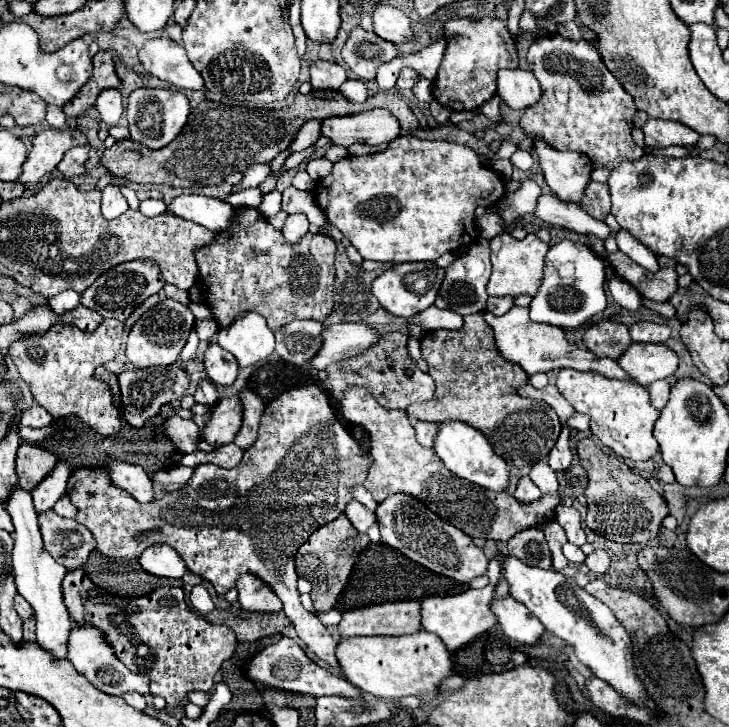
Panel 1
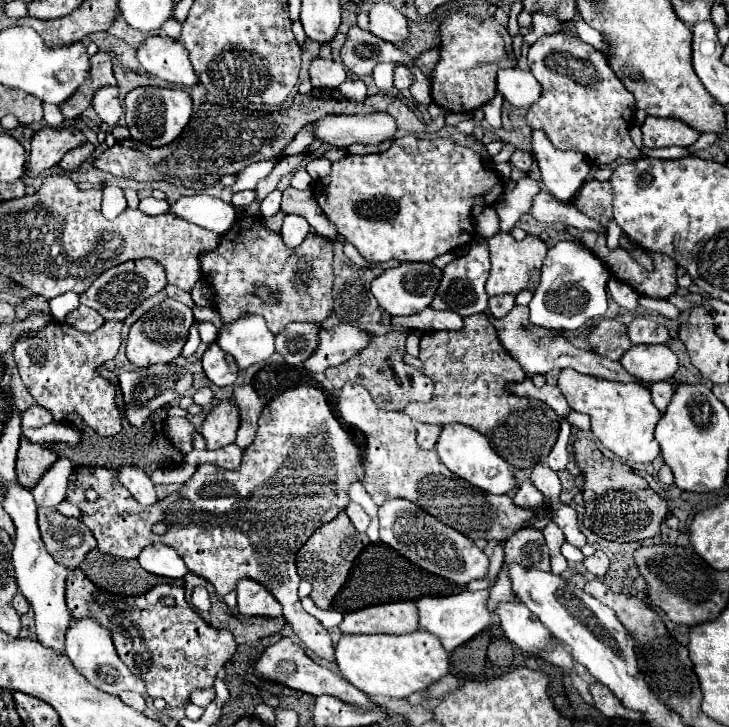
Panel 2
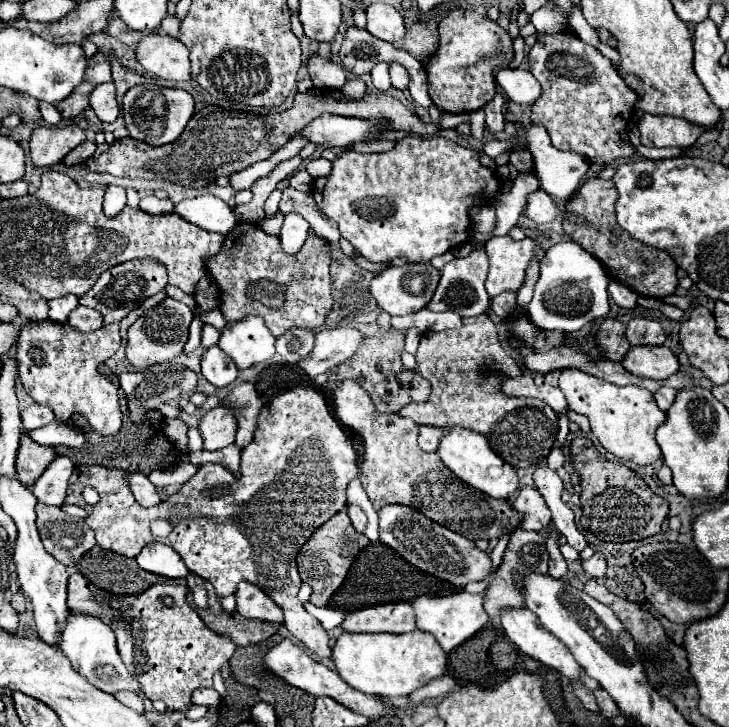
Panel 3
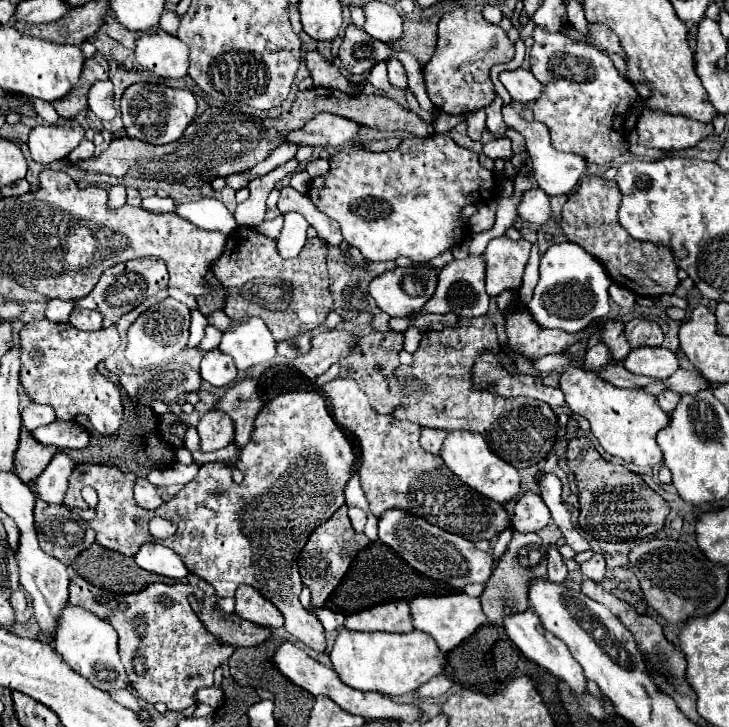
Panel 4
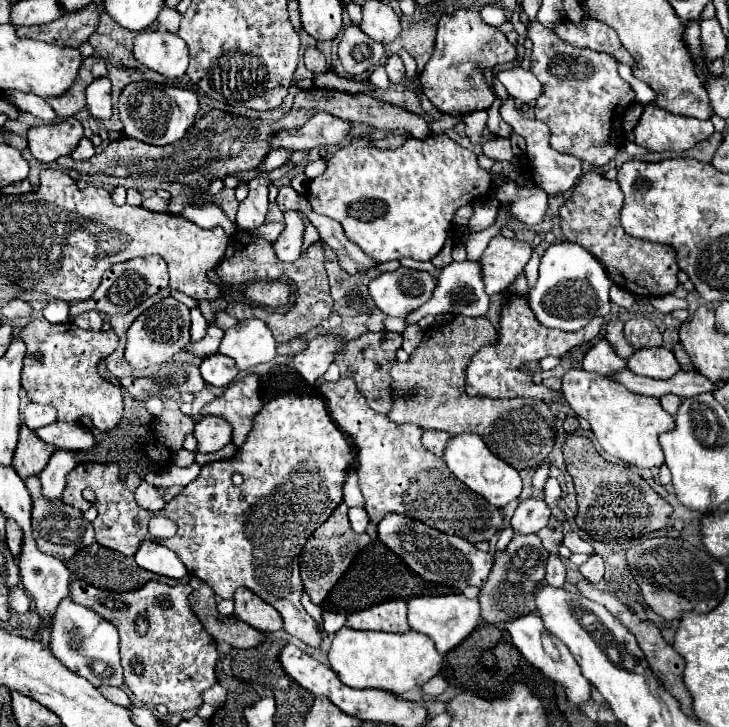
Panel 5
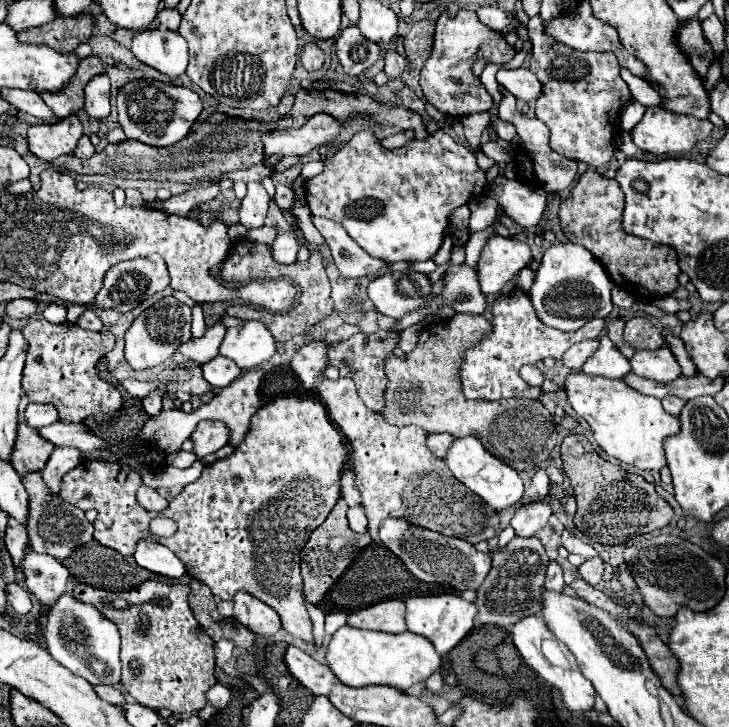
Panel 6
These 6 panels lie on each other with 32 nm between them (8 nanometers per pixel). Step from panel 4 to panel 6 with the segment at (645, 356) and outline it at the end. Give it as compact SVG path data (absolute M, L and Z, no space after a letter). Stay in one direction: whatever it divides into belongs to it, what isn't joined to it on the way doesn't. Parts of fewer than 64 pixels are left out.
M668 348L640 350L632 356L630 366L636 376L642 376L654 382L664 382L664 384L674 382L682 374L674 354Z

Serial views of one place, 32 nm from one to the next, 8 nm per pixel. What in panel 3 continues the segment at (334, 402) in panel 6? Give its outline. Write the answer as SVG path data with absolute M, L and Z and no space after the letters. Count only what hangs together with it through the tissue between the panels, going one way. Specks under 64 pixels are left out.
M354 380L328 382L326 390L330 392L338 422L362 438L364 454L360 462L360 480L376 512L388 504L406 504L432 522L438 522L474 542L492 540L504 532L516 530L520 516L510 508L508 500L492 500L490 496L476 492L476 488L454 476L436 452L420 450L416 422L396 414L376 412L370 396Z

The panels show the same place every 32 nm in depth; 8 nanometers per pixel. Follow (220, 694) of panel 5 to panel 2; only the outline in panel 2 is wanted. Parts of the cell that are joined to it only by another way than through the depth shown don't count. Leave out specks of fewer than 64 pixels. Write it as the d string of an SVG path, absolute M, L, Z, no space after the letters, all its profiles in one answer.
M208 688L208 690L194 690L194 692L190 694L190 702L202 708L206 708L210 702L214 702L214 698L216 698L214 688Z

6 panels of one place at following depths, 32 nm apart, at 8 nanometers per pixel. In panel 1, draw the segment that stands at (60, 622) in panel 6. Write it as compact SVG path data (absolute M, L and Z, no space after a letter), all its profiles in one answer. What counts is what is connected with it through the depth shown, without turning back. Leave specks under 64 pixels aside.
M92 622L90 624L74 624L72 630L70 630L70 636L68 636L68 660L74 664L74 668L90 682L94 684L98 690L106 692L106 694L114 694L114 696L120 696L122 692L128 692L128 690L136 690L140 694L148 694L148 678L142 678L140 674L134 674L130 672L114 654L112 646L108 644L108 638L106 634L94 626Z

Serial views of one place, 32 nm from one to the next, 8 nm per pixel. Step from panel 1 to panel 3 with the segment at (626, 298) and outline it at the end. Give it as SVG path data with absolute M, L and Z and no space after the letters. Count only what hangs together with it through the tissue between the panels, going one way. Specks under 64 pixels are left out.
M612 280L610 286L608 286L608 292L610 292L612 300L614 300L618 306L622 306L622 308L634 308L634 306L636 306L636 298L638 298L638 294L632 292L628 286L618 284L618 282Z

